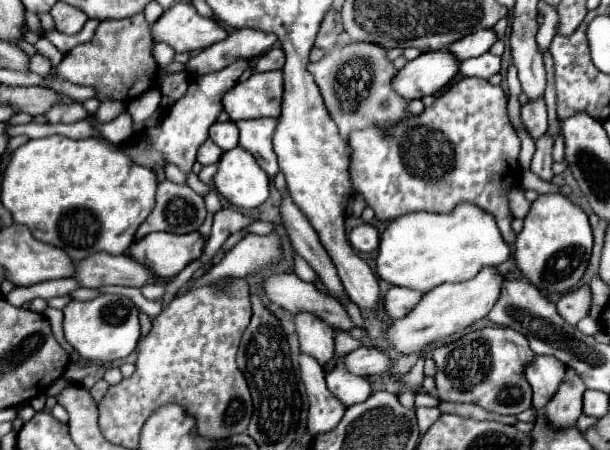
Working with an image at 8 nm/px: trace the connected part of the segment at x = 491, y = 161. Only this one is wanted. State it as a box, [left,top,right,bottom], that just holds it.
[349,77,521,245]

